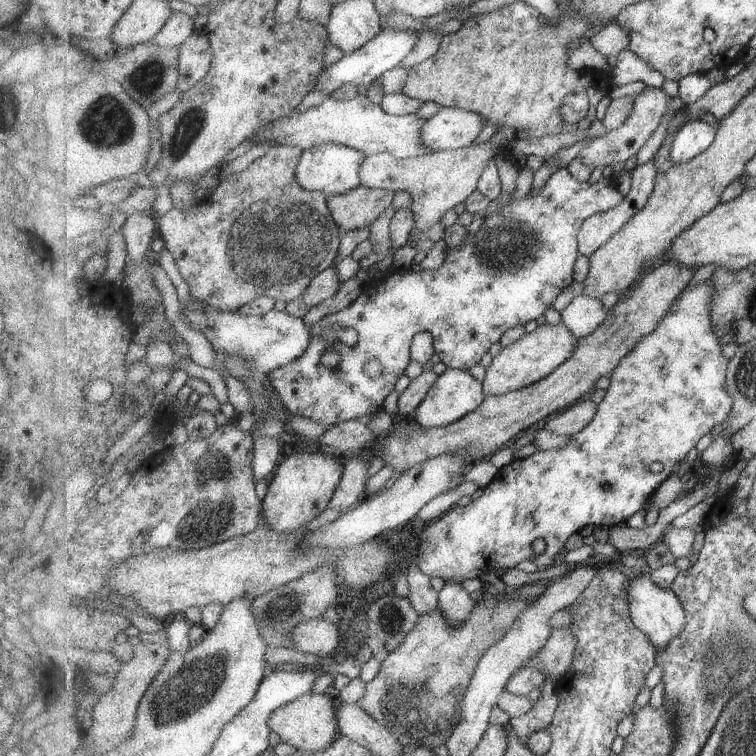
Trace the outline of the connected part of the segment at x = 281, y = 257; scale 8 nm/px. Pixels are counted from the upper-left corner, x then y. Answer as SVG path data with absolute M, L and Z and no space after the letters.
M277 145L269 149L256 161L253 161L245 170L223 178L219 186L212 191L209 200L205 200L205 202L201 200L193 209L174 207L162 217L156 217L159 235L165 241L166 248L173 252L180 273L189 283L191 294L195 299L211 306L211 308L224 310L225 312L237 312L242 306L258 299L260 296L270 296L275 300L283 300L286 303L293 302L299 300L305 294L305 290L311 286L315 276L319 276L321 272L329 267L335 267L335 263L339 258L340 243L345 232L335 222L334 216L331 214L327 200L328 195L321 191L307 190L299 184L298 164L302 159L303 152L303 148L297 146Z

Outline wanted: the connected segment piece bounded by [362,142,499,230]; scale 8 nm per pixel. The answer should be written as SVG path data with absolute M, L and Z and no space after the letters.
M482 142L454 151L437 151L417 158L402 159L390 152L368 156L362 166L362 184L369 188L407 191L412 194L415 226L427 230L441 223L443 216L478 190L483 172L499 155L499 145Z

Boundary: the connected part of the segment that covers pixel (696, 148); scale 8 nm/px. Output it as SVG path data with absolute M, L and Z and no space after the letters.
M687 121L680 128L670 148L670 158L675 164L693 160L705 152L718 136L718 122Z

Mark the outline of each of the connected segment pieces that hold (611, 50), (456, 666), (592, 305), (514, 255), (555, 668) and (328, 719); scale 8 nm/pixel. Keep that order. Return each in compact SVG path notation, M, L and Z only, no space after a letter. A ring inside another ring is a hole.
M617 22L605 26L599 34L594 34L589 41L597 51L604 54L612 63L615 62L621 52L629 50L631 44L629 32Z
M498 595L489 596L488 599L479 601L469 620L461 626L449 624L449 620L439 609L433 610L431 614L423 614L419 617L417 626L405 637L405 642L382 662L380 673L377 678L367 683L367 692L357 702L357 706L361 706L365 712L376 718L377 722L391 730L405 748L431 749L445 745L463 718L462 702L479 661L491 646L497 644L514 627L515 621L531 604L532 602L527 600L507 600Z
M581 295L560 314L561 322L580 339L593 334L597 327L605 322L608 309L603 306L601 300Z
M567 167L559 169L541 188L537 194L530 191L523 198L511 198L489 216L477 232L469 232L465 244L461 248L449 250L447 260L437 270L399 270L384 278L377 286L367 286L367 292L361 293L355 301L342 311L327 315L312 324L311 332L314 339L307 352L297 360L292 360L287 366L271 371L265 377L266 382L273 385L278 392L280 405L293 416L310 418L317 424L333 427L336 424L350 420L360 421L363 416L372 416L383 410L387 396L393 392L397 380L405 374L411 362L411 347L414 338L420 332L433 334L435 354L447 368L470 371L477 366L483 354L501 340L501 336L510 328L525 326L531 320L537 320L545 314L549 306L562 294L562 290L574 283L573 266L579 258L578 236L583 223L594 214L605 212L619 206L625 196L617 189L617 183L612 178L601 177L597 182L589 184L579 182L569 174ZM327 326L337 328L353 328L358 333L355 346L347 346L339 342L327 342L323 338L323 330ZM334 346L341 354L341 362L337 370L323 366L323 354ZM373 358L379 358L385 366L383 376L371 378L365 372L365 364Z
M569 626L555 628L543 650L529 660L525 667L539 668L547 674L547 679L551 678L558 682L573 666L577 648L579 648L579 640Z
M330 691L317 694L309 692L277 708L269 718L269 728L280 736L282 742L294 746L298 753L316 753L328 749L337 740L337 712L329 693Z

